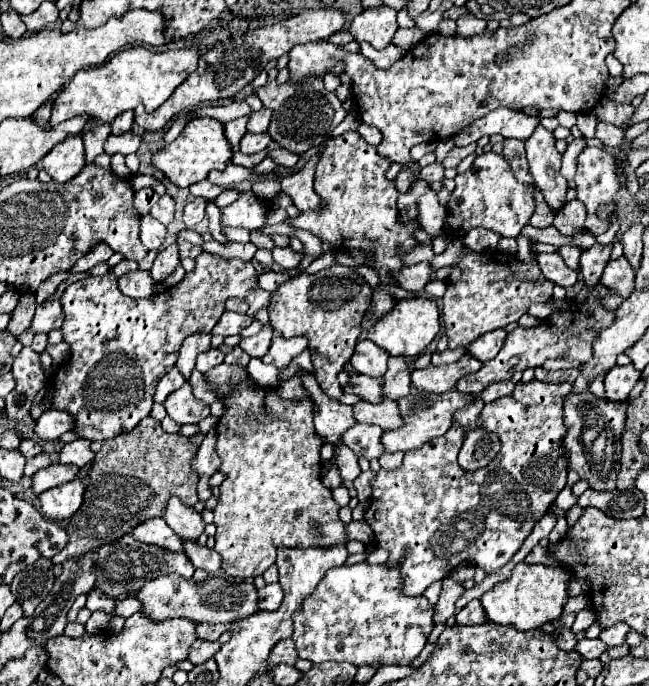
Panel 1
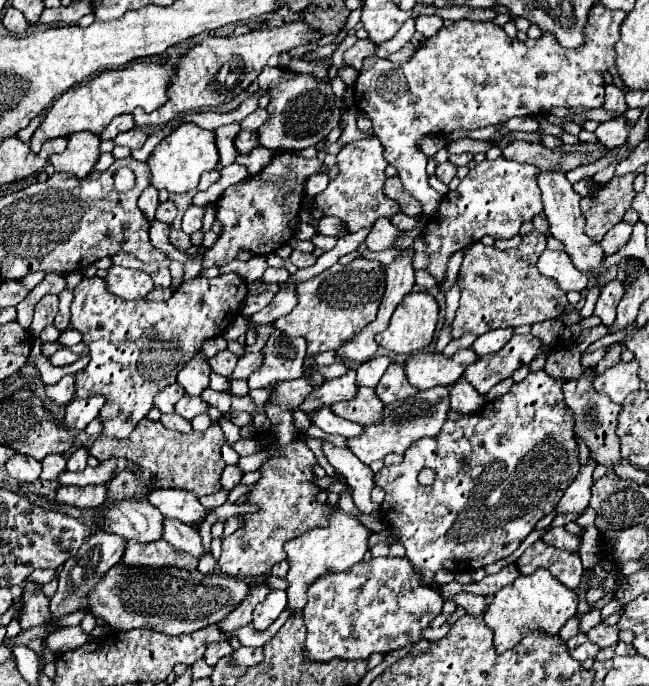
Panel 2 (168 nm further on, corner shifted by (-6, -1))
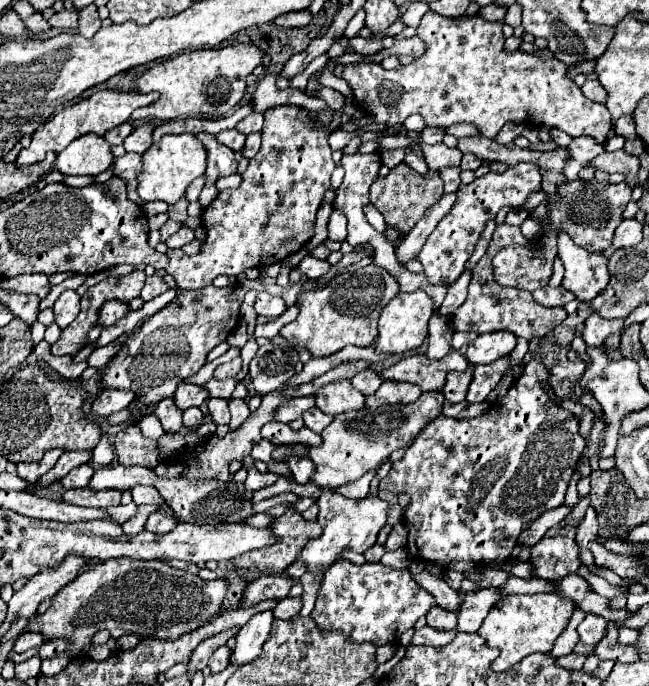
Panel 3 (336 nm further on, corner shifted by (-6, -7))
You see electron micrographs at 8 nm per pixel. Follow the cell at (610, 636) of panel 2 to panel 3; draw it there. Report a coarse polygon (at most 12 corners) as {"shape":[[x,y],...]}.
{"shape":[[586,615],[578,625],[580,641],[594,647],[606,621]]}

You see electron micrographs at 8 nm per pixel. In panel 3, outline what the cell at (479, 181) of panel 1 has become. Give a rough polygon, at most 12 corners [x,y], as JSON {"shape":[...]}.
{"shape":[[518,163],[462,187],[416,259],[428,281],[452,285],[486,221],[540,189]]}

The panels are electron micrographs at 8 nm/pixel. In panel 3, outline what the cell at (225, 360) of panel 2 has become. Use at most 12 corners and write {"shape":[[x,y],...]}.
{"shape":[[240,357],[218,365],[216,379],[236,377],[242,369]]}

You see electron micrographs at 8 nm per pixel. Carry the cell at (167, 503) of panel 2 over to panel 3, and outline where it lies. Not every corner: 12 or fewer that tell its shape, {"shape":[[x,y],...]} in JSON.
{"shape":[[136,485],[130,489],[136,505],[164,505],[154,487]]}

